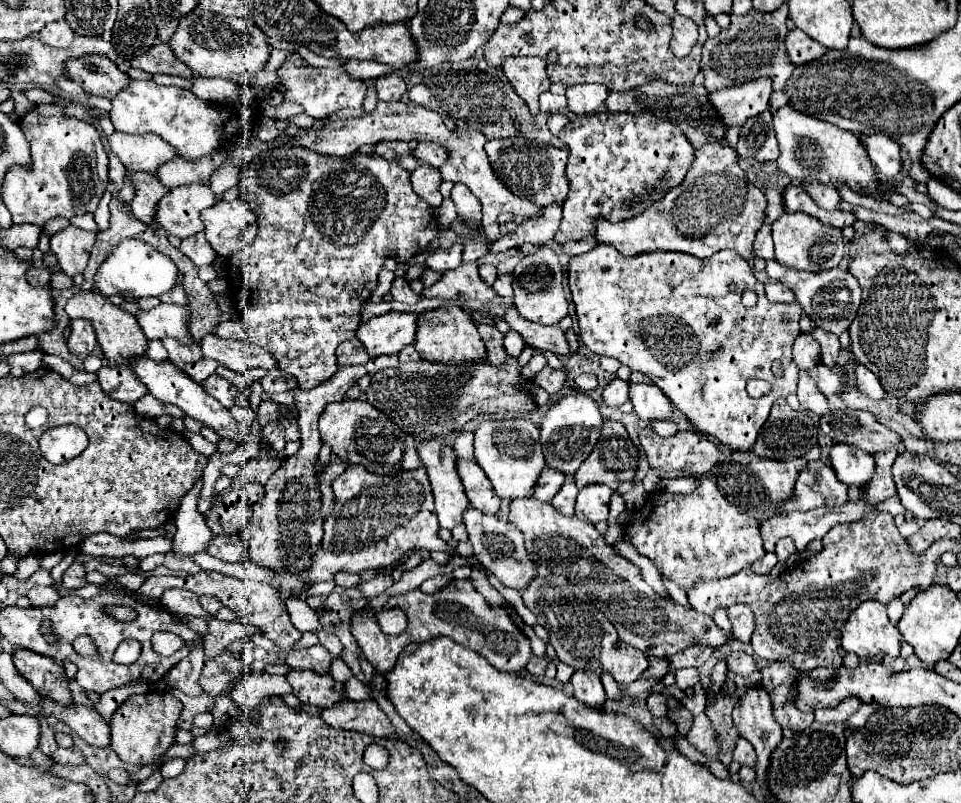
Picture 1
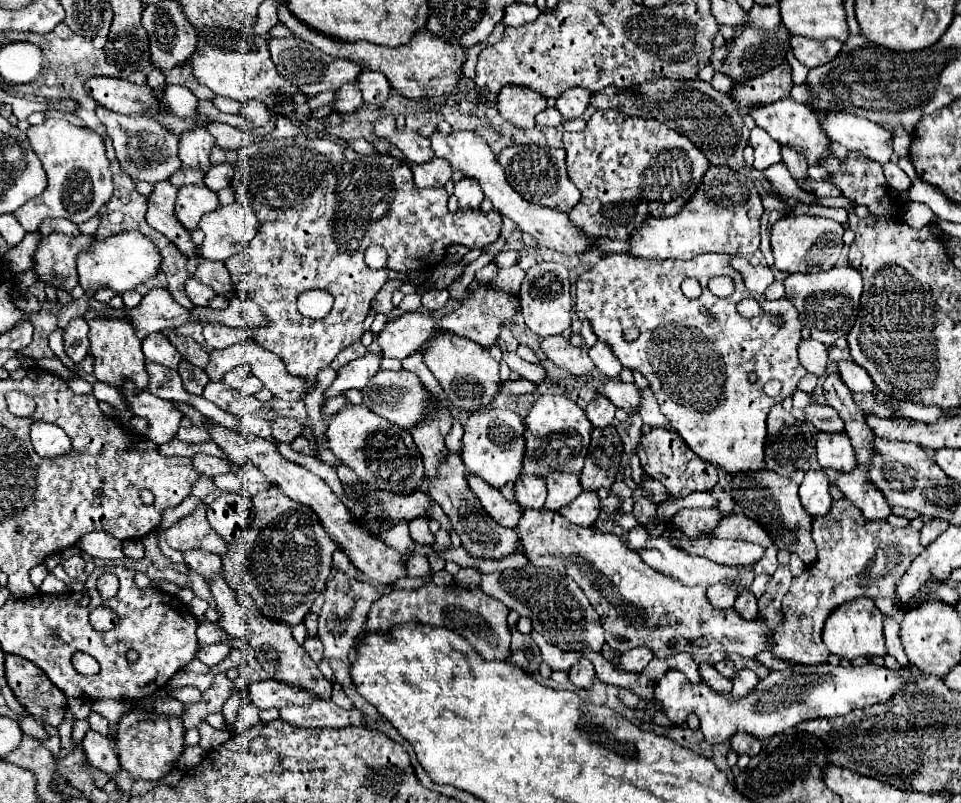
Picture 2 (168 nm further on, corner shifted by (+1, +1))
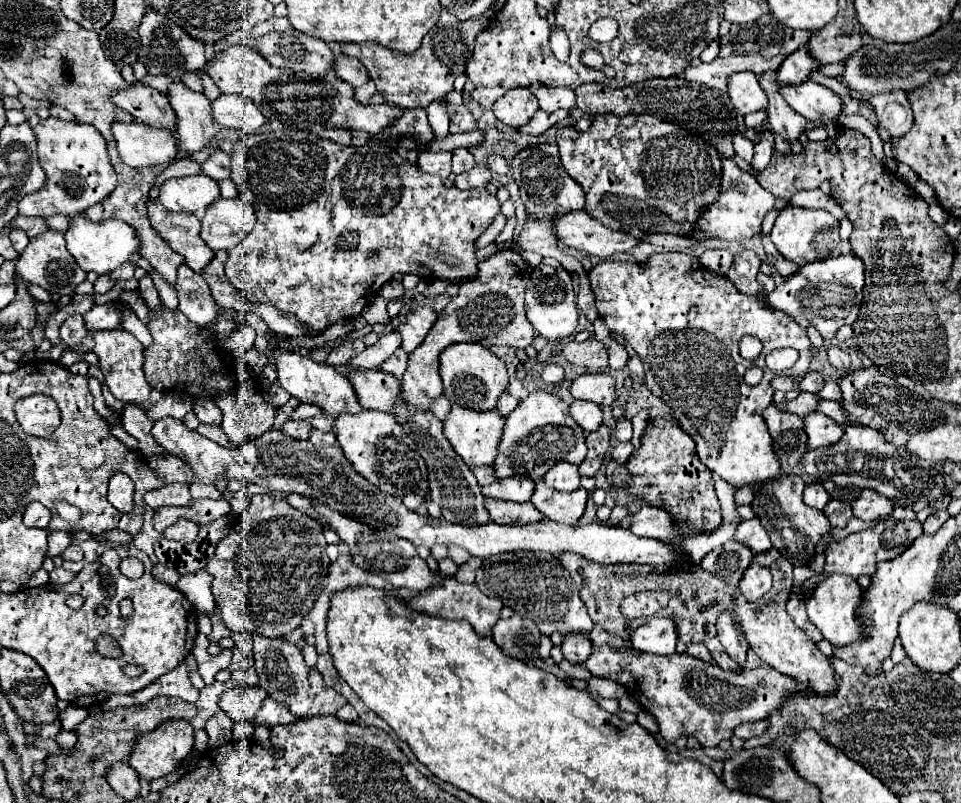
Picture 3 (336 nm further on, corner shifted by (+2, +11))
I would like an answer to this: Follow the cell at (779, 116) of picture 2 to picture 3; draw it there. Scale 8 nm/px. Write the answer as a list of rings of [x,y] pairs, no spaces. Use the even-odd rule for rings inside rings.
[[[737,72],[729,80],[729,96],[741,116],[767,110],[769,100],[753,72]]]

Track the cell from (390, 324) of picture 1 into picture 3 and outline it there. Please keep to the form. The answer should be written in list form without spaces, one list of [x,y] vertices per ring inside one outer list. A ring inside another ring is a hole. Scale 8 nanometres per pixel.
[[[417,306],[415,310],[411,310],[405,316],[405,322],[399,324],[399,334],[403,338],[401,348],[405,352],[413,352],[413,348],[417,348],[421,344],[421,340],[427,336],[427,332],[431,330],[431,326],[437,320],[437,312],[431,306]]]

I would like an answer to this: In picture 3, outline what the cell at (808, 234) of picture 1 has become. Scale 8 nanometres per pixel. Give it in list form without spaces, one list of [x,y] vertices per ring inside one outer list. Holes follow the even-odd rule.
[[[787,206],[779,212],[775,226],[771,230],[771,240],[777,250],[795,264],[803,266],[813,260],[823,260],[839,244],[839,220],[835,220],[827,210],[807,210],[797,206]]]

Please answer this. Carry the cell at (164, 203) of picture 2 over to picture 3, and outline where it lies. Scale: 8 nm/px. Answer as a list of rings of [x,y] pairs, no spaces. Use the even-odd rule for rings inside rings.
[[[147,200],[149,222],[157,234],[185,258],[185,264],[201,272],[213,258],[213,250],[199,236],[199,218],[195,214],[169,212],[159,200]]]

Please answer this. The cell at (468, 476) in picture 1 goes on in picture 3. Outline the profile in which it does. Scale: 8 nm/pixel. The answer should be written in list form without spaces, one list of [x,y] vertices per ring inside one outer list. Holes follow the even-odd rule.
[[[485,498],[485,508],[489,510],[493,522],[497,524],[531,524],[541,520],[541,512],[537,512],[537,508],[533,508],[531,502],[525,504],[517,504],[517,502],[507,502],[507,500],[493,500],[493,498]]]

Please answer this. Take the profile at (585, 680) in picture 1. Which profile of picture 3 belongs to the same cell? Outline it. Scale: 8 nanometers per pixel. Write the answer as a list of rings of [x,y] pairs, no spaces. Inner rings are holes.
[[[569,634],[569,636],[565,636],[565,642],[561,646],[561,652],[563,652],[565,660],[569,660],[571,664],[583,664],[591,656],[593,646],[591,646],[589,636]]]

